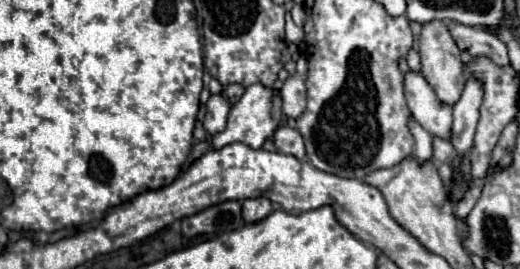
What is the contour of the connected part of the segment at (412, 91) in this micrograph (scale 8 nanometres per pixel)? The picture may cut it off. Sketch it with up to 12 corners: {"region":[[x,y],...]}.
{"region":[[406,74],[406,100],[414,120],[432,136],[450,140],[452,106],[432,86]]}

